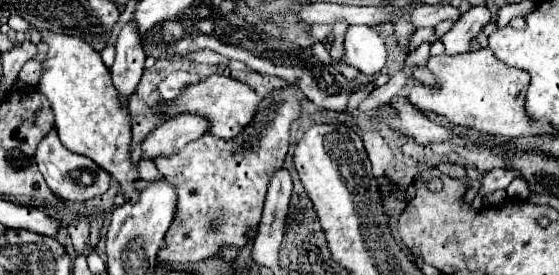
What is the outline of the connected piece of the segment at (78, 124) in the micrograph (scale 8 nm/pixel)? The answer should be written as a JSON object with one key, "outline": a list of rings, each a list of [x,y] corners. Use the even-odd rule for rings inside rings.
{"outline":[[[40,33],[42,43],[48,45],[46,61],[42,61],[40,81],[36,85],[54,111],[56,131],[62,145],[74,153],[86,155],[106,169],[114,181],[122,185],[128,201],[138,197],[132,181],[138,179],[136,165],[130,161],[130,115],[122,109],[118,93],[112,85],[110,71],[102,63],[100,53],[94,51],[86,41],[64,33]]]}

